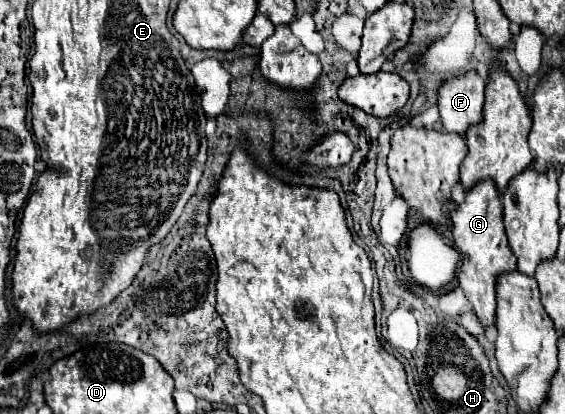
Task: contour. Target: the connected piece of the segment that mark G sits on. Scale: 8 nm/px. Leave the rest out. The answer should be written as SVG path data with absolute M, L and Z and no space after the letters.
M480 182L474 190L466 192L464 202L452 212L452 234L454 244L462 254L462 264L458 270L458 282L474 314L478 316L484 330L494 330L496 326L496 284L500 274L516 270L516 258L508 248L506 232L502 224L502 200L492 182Z

